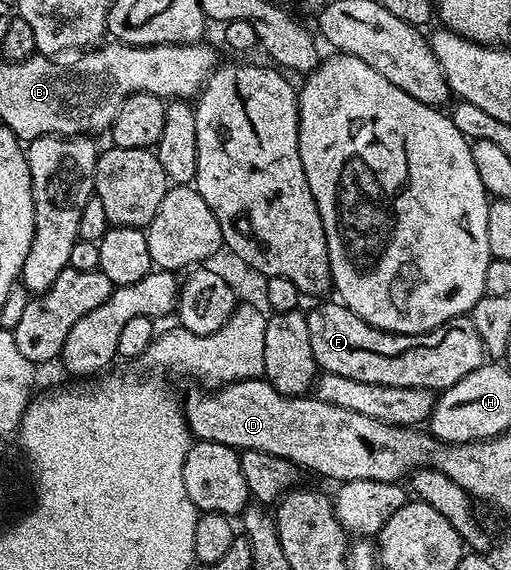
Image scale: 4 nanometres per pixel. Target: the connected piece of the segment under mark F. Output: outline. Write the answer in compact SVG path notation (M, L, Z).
M337 300L322 302L305 311L308 320L308 340L312 344L312 356L319 371L336 376L348 376L348 380L360 380L364 384L384 384L396 388L424 388L441 392L452 388L456 380L464 380L468 372L476 372L488 355L480 340L480 332L468 316L451 318L442 326L423 334L393 334L384 332L356 316L347 306Z

